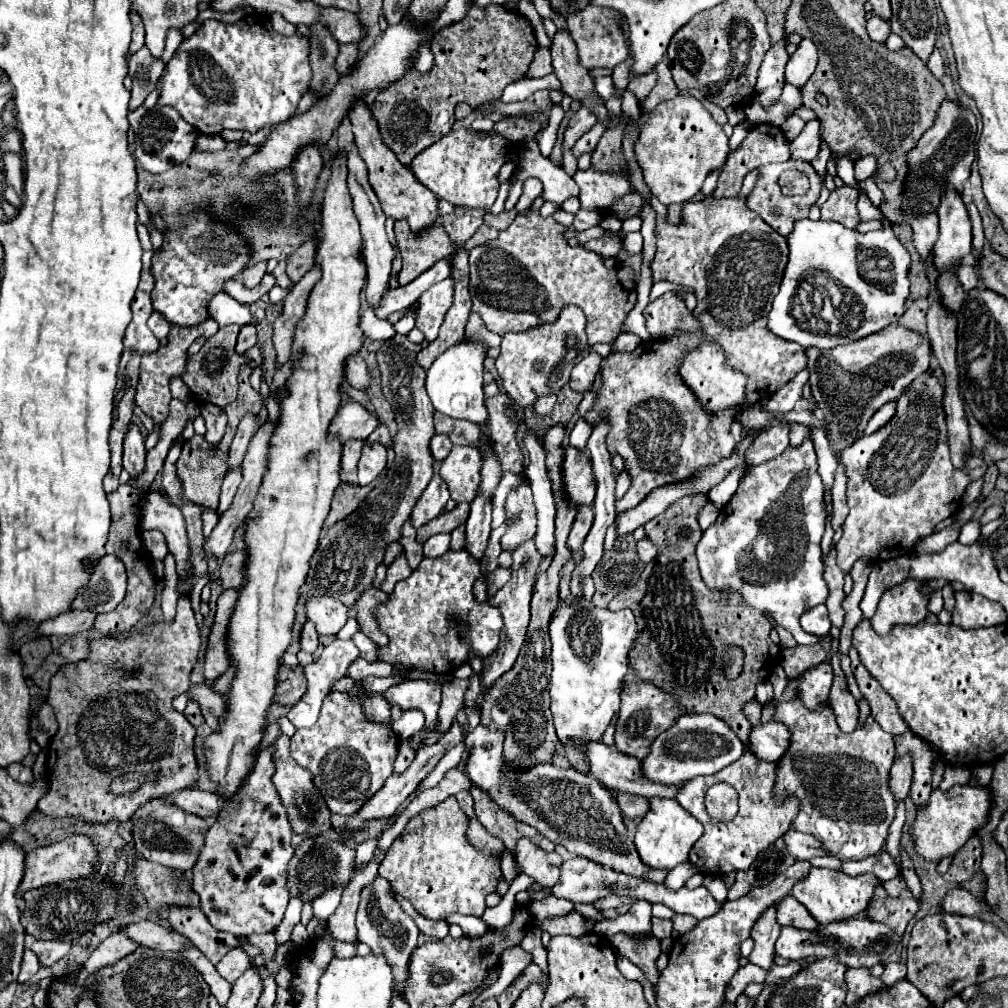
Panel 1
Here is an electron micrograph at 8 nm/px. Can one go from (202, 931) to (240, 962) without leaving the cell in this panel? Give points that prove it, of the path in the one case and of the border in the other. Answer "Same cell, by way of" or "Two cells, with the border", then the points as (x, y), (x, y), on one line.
Two cells, with the border (215, 965), (236, 946), (245, 948), (248, 956), (255, 961)

